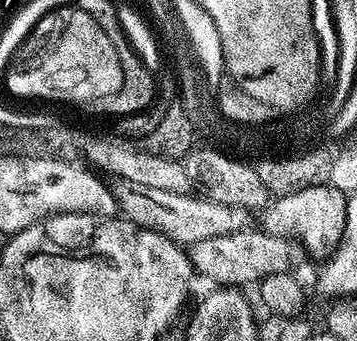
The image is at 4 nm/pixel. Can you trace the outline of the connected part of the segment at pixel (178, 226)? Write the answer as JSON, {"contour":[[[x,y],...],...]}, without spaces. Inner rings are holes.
{"contour":[[[117,180],[114,192],[118,200],[119,210],[127,220],[132,221],[140,229],[158,231],[166,235],[170,240],[177,241],[179,245],[190,247],[202,239],[214,239],[222,235],[241,232],[250,217],[249,210],[230,207],[226,203],[214,203],[203,195],[195,195],[191,192],[179,193],[178,191],[162,191],[158,187],[142,187],[142,183],[130,183],[129,181]]]}

